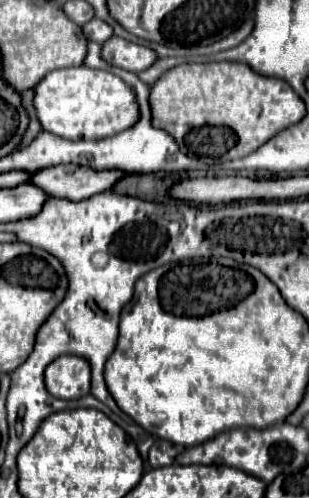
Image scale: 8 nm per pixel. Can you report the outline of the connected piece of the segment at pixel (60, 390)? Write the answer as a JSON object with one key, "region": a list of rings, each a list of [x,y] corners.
{"region":[[[62,355],[44,371],[46,389],[58,399],[80,399],[90,393],[90,363],[76,355]]]}

